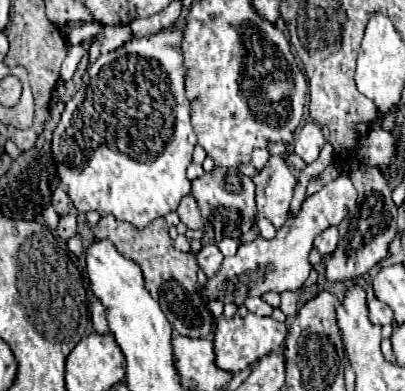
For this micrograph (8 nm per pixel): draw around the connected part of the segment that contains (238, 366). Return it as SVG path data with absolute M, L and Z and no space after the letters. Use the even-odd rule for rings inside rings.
M240 306L232 318L224 318L224 316L218 318L218 328L214 332L216 364L234 374L242 372L262 356L270 352L280 352L286 336L288 336L288 328L284 322L278 322L274 318L260 318L248 312L246 306Z

